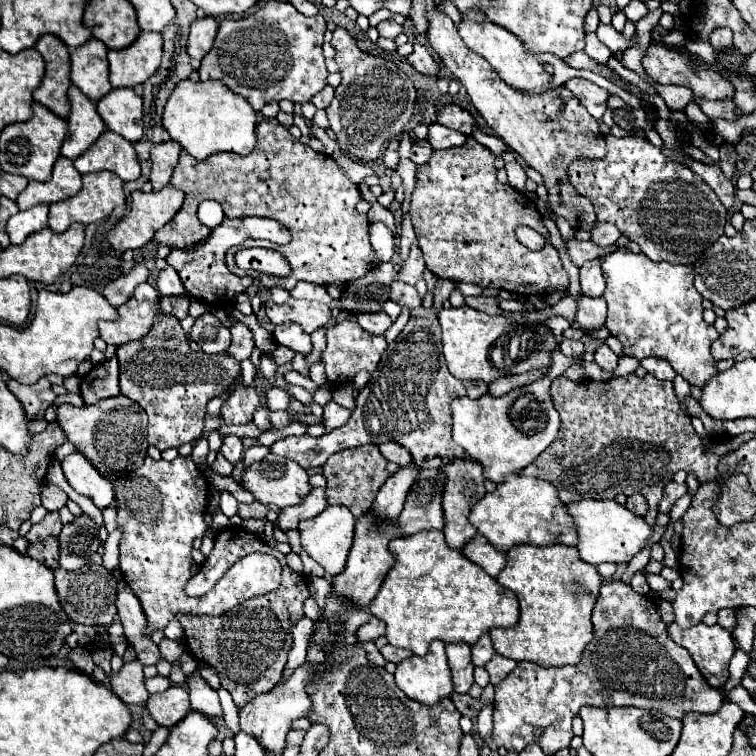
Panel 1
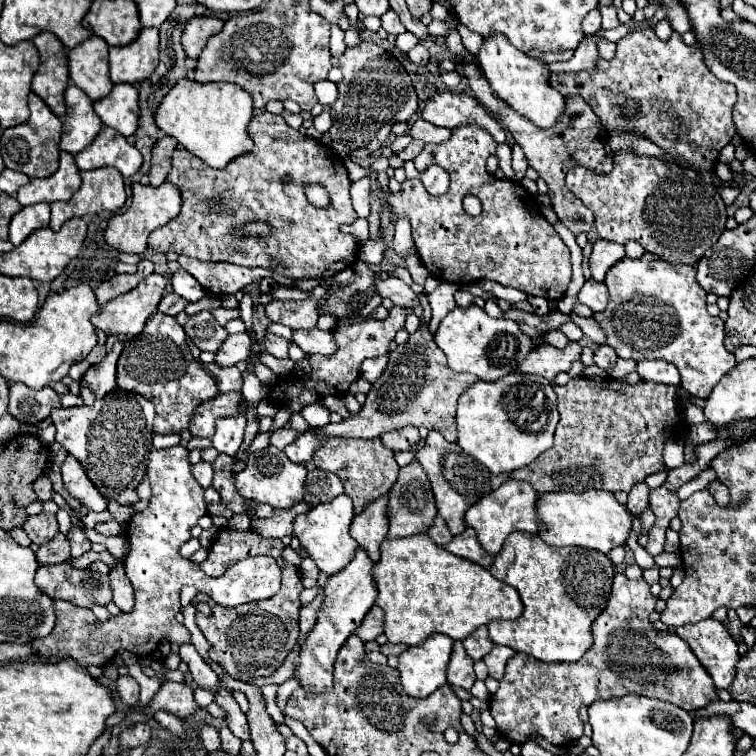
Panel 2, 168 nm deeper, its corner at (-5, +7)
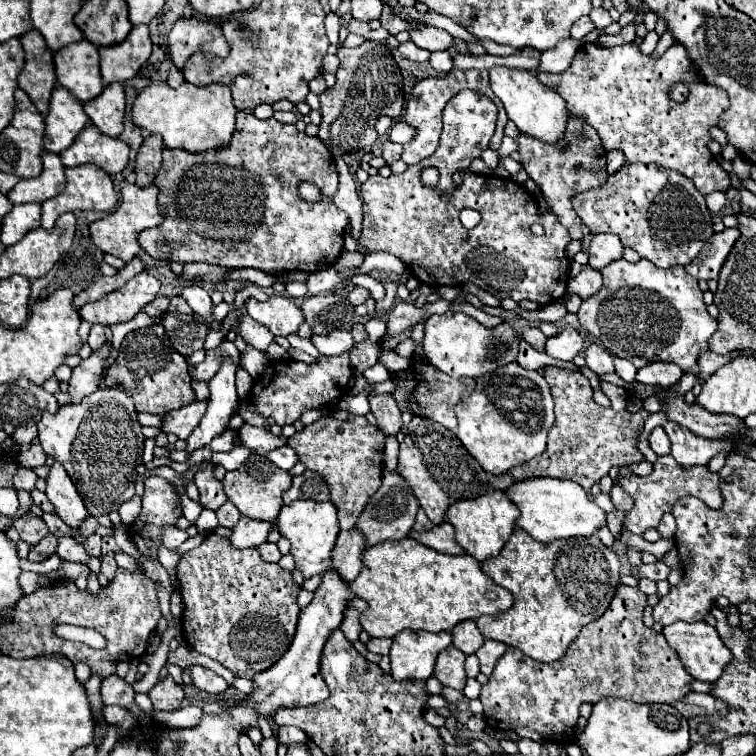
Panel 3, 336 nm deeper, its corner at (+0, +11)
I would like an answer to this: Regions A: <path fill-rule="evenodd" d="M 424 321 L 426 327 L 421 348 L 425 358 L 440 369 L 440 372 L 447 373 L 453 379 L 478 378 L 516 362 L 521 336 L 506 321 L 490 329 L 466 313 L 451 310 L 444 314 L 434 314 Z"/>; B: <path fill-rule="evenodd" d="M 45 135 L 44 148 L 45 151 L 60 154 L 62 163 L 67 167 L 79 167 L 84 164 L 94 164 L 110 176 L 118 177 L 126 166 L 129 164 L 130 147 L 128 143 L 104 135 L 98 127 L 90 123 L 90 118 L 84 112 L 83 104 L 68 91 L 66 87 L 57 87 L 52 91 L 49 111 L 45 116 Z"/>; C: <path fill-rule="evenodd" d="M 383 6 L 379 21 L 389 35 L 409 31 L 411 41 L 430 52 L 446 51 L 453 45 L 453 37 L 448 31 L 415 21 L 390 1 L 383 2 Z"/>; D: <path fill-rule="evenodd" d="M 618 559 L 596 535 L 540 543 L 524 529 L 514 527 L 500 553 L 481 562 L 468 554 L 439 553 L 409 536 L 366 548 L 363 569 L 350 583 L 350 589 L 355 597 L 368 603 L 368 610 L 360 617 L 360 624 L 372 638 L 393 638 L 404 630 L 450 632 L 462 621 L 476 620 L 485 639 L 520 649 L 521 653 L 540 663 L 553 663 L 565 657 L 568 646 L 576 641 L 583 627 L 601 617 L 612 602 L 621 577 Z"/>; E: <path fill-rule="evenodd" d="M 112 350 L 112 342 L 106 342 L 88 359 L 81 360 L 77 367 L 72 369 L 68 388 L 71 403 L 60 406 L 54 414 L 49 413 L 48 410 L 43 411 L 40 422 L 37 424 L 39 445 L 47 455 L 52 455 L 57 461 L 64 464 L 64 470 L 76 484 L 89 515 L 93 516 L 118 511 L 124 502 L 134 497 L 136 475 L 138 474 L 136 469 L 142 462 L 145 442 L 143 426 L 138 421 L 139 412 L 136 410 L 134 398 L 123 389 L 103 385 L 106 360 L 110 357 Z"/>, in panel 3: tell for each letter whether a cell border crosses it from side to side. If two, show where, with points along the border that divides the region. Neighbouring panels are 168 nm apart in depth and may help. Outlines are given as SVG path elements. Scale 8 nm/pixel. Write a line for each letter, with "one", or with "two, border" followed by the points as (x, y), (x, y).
A: one
B: two, border (89, 122), (75, 137), (73, 142), (58, 153)
C: two, border (384, 7), (388, 7), (395, 14), (403, 18), (407, 22), (409, 30)
D: two, border (481, 562), (481, 569), (511, 594), (513, 602), (503, 611), (483, 614), (476, 620)
E: two, border (102, 385), (79, 402), (71, 403)

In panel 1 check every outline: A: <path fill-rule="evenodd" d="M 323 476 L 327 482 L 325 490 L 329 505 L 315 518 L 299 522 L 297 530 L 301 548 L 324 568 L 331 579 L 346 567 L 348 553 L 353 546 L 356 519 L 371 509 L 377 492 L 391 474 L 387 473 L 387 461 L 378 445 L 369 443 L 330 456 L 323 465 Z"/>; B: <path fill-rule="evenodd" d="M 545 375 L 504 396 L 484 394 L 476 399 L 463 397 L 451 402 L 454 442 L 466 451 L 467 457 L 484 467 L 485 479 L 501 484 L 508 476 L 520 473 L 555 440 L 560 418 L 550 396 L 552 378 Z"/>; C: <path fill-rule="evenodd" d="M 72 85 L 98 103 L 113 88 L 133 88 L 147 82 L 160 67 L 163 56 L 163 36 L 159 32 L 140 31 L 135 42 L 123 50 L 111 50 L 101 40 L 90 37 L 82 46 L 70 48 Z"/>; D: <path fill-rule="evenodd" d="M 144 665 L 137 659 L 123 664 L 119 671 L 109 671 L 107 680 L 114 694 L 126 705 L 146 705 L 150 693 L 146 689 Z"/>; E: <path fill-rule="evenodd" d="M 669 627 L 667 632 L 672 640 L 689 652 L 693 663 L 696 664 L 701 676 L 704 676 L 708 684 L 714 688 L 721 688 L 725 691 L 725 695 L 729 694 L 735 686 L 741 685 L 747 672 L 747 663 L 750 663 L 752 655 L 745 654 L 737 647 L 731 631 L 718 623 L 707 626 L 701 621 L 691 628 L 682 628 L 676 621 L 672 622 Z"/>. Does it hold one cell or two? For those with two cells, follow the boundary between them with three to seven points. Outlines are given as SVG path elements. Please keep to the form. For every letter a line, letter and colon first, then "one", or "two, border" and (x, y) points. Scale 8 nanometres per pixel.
A: two, border (329, 505), (341, 504), (355, 519)
B: one
C: two, border (109, 49), (106, 54), (108, 78), (113, 87)
D: one
E: two, border (737, 647), (729, 659), (728, 677), (722, 689)

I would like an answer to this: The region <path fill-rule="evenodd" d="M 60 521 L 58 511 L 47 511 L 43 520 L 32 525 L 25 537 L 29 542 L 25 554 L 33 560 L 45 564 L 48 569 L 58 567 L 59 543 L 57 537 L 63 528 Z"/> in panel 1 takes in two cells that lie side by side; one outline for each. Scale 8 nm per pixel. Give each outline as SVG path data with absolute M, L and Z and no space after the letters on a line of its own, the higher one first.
M47 511L41 522L31 526L25 539L29 543L36 543L49 537L58 537L63 528L60 521L58 511Z
M49 537L40 542L29 543L26 553L33 560L38 560L48 567L55 569L58 567L59 543L57 537Z

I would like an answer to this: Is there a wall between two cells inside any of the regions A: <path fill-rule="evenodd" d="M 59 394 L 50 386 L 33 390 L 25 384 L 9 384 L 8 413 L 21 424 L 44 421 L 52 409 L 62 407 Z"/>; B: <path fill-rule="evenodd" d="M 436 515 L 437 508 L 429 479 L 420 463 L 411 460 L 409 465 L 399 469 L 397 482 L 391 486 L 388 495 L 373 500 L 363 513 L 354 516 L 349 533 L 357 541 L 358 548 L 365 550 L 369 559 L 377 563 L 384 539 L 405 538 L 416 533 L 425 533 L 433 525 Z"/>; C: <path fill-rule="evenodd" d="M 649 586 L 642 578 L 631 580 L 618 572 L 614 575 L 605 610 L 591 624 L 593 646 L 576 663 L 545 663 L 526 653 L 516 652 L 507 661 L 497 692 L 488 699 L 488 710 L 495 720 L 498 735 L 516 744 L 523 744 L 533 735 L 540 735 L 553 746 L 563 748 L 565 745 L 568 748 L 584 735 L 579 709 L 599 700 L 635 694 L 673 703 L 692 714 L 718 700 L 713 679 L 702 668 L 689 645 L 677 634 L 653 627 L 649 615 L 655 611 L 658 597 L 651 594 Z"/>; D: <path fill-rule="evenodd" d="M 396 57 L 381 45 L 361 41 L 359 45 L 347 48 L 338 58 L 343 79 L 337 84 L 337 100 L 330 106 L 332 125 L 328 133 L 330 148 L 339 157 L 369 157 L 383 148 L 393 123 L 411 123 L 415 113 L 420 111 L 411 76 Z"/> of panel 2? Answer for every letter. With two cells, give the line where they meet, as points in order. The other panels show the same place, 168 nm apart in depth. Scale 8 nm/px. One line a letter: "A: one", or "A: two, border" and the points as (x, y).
A: one
B: two, border (388, 495), (385, 511), (388, 522), (386, 537)
C: one
D: one

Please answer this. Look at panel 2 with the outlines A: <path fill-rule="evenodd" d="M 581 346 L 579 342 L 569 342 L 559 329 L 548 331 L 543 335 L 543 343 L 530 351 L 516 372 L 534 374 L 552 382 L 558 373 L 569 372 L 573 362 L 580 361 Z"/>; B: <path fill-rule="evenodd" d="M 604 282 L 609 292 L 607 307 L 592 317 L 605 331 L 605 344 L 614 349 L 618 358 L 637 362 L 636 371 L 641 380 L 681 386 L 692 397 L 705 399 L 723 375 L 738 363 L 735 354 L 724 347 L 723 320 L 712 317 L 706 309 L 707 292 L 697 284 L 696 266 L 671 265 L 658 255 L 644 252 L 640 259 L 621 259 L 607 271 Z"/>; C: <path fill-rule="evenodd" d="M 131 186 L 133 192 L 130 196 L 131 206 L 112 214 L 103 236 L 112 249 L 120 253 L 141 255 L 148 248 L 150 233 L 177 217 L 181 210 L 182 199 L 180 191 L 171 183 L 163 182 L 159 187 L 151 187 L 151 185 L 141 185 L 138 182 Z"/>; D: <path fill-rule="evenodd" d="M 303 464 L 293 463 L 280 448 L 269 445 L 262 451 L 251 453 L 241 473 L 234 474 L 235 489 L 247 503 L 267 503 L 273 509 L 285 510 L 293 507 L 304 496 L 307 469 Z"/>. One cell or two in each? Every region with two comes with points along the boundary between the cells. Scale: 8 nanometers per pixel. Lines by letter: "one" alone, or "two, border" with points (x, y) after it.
A: two, border (543, 343), (545, 342), (559, 348), (570, 343)
B: two, border (637, 362), (641, 359), (663, 359), (670, 362), (679, 374), (680, 385)
C: one
D: one

